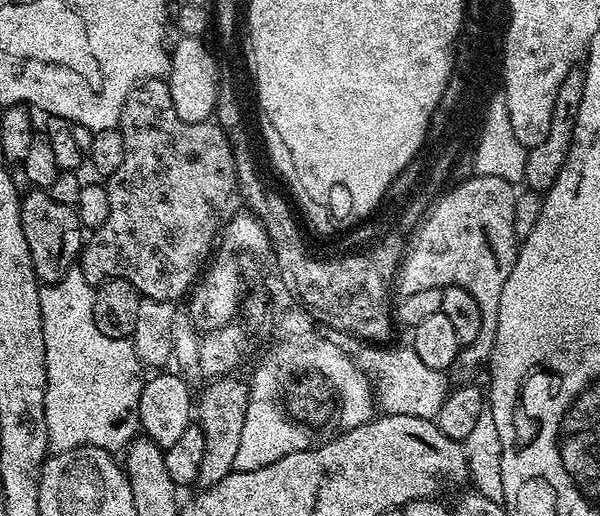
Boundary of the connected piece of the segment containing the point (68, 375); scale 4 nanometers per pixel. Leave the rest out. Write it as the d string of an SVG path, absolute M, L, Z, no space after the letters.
M79 273L63 275L58 282L40 288L42 333L46 345L44 412L48 449L52 453L69 451L75 447L101 447L103 451L120 453L137 438L140 431L138 401L142 397L146 371L131 338L106 337L106 333L94 325L92 310L95 296L93 284L87 283Z

